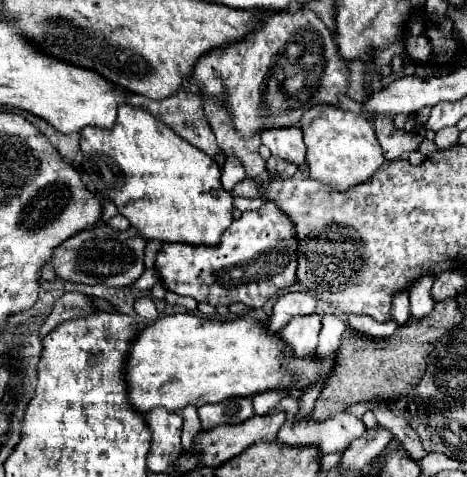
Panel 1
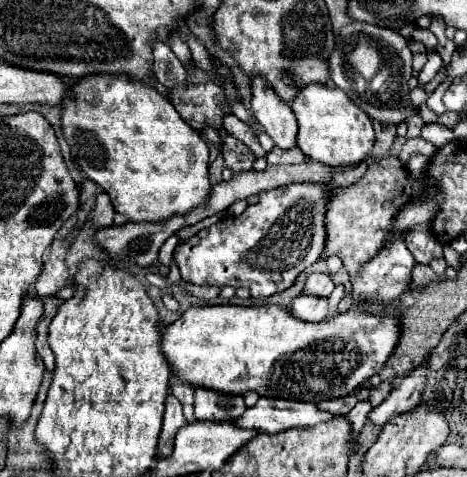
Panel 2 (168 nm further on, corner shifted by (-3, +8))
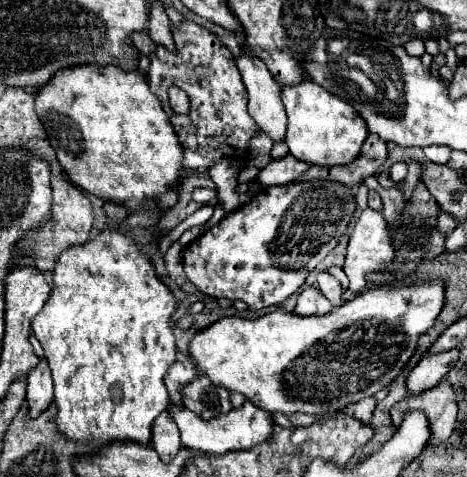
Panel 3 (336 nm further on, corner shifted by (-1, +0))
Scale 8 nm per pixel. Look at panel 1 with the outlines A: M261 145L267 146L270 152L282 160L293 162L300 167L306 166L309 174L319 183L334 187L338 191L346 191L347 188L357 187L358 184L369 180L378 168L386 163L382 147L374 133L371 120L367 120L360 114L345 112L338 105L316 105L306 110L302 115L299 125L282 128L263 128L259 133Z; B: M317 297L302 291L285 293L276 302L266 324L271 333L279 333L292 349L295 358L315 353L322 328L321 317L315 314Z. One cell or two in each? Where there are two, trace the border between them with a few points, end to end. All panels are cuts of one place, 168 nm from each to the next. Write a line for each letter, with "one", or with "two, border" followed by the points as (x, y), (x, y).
A: two, border (299, 125), (305, 148), (305, 165)
B: two, border (313, 313), (295, 315), (279, 333)

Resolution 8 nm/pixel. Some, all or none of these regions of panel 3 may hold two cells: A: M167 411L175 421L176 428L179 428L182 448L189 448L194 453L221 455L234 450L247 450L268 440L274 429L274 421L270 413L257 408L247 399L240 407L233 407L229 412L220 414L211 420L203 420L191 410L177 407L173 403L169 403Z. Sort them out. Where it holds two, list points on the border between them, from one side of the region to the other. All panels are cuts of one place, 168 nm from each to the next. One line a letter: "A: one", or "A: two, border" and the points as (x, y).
A: one

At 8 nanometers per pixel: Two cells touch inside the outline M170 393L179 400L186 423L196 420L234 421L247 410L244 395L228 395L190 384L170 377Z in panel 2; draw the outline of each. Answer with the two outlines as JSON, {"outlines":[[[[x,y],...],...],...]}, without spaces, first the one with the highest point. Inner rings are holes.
{"outlines":[[[[170,377],[169,392],[173,393],[173,396],[181,403],[186,423],[196,422],[197,418],[194,411],[194,395],[196,387],[190,387],[190,384],[179,382],[178,379]]],[[[196,387],[194,411],[197,420],[234,421],[247,410],[244,395],[228,395]]]]}

